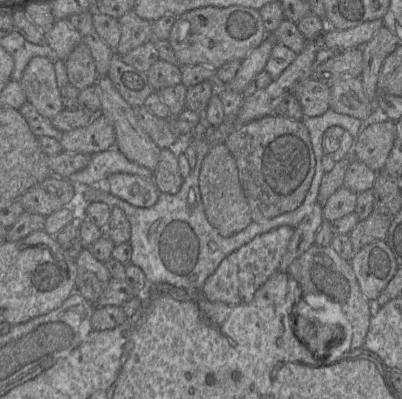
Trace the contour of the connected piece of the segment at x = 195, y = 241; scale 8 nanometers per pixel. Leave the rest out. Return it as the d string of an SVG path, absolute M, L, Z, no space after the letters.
M331 108L321 116L305 117L304 124L309 131L316 157L315 175L304 202L293 212L288 212L263 222L253 221L244 230L231 237L221 236L209 223L199 188L202 162L210 149L220 144L220 142L209 142L209 140L203 138L192 138L189 145L194 146L196 151L197 163L195 168L184 179L181 189L177 194L160 193L158 201L152 207L141 208L133 206L112 195L105 186L81 188L79 201L82 204L92 201L104 202L110 207L119 207L124 211L131 226L129 243L132 247L132 254L130 264L142 269L149 285L157 281L164 281L180 288L201 290L206 279L216 271L223 259L229 254L249 243L257 235L280 226L287 225L295 229L313 211L314 206L318 203L319 187L325 174L322 165L322 157L325 155L323 148L324 132L331 126L340 126L356 138L363 128L362 120L337 113Z

